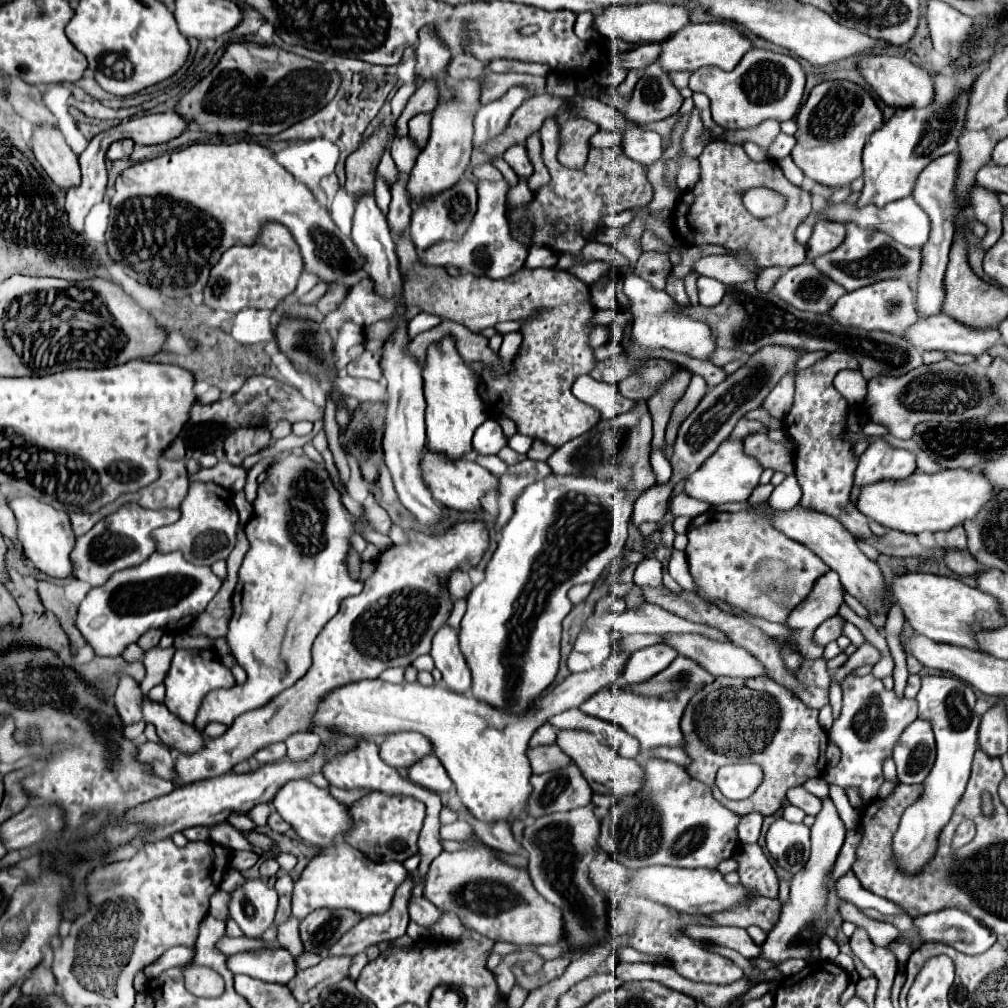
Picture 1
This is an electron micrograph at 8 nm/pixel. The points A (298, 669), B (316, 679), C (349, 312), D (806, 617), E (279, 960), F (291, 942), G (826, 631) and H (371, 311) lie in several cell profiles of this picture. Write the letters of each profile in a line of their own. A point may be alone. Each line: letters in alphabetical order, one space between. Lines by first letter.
A
B
C H
D
E
F
G

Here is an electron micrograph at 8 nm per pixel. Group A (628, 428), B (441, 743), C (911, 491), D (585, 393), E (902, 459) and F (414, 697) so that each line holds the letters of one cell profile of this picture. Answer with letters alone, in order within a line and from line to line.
A
B F
C
D
E

